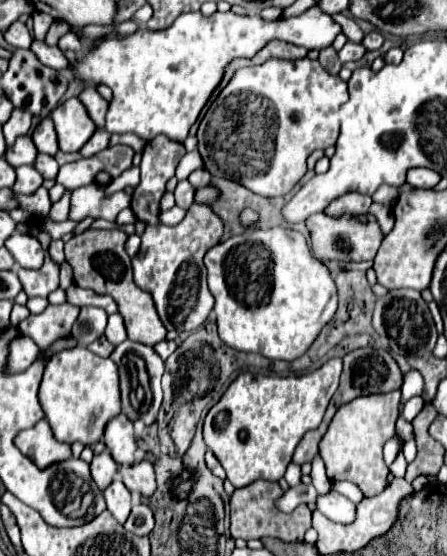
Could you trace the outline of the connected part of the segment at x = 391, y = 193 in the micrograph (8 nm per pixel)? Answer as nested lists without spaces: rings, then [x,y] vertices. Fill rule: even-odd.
[[[388,184],[380,186],[380,188],[372,194],[372,200],[374,200],[374,202],[380,202],[380,204],[384,204],[384,206],[388,206],[388,208],[392,208],[392,202],[396,202],[396,198],[398,198],[398,188],[396,188],[396,186],[388,186]]]

